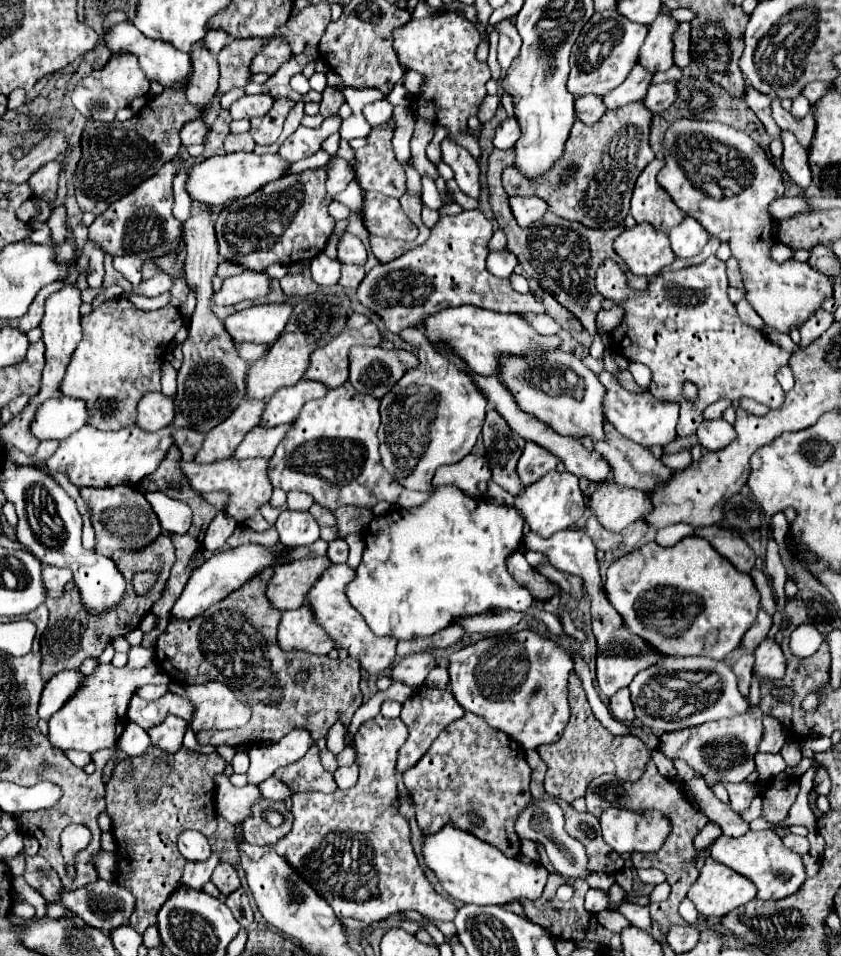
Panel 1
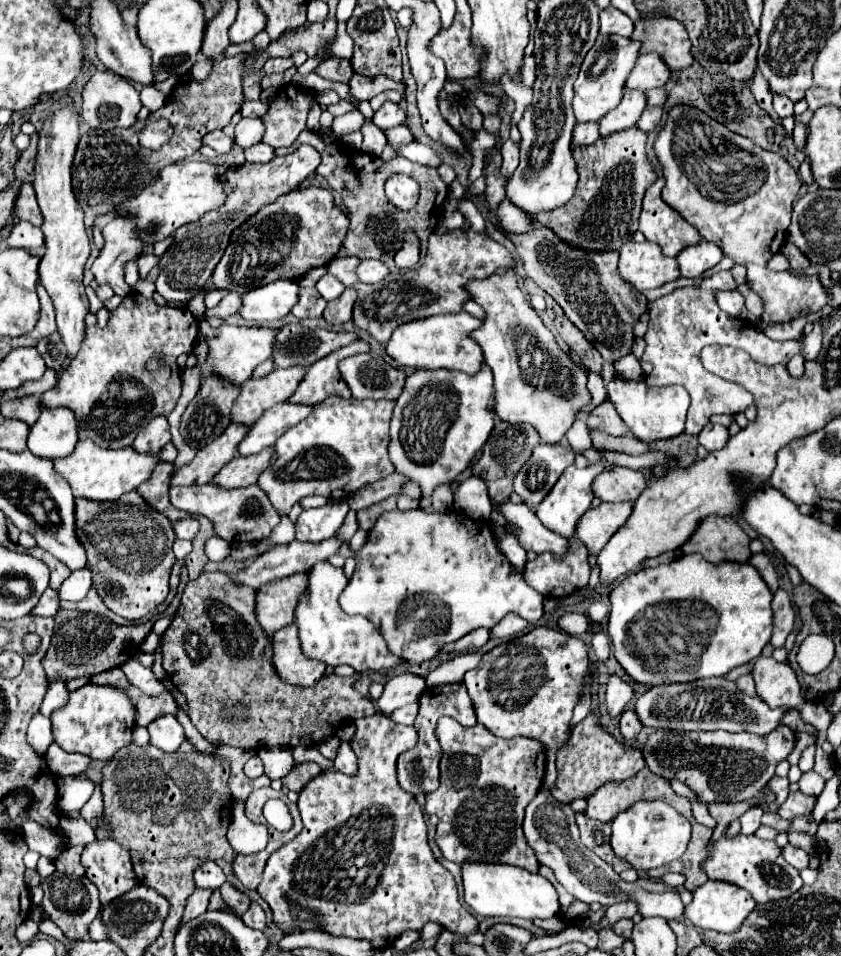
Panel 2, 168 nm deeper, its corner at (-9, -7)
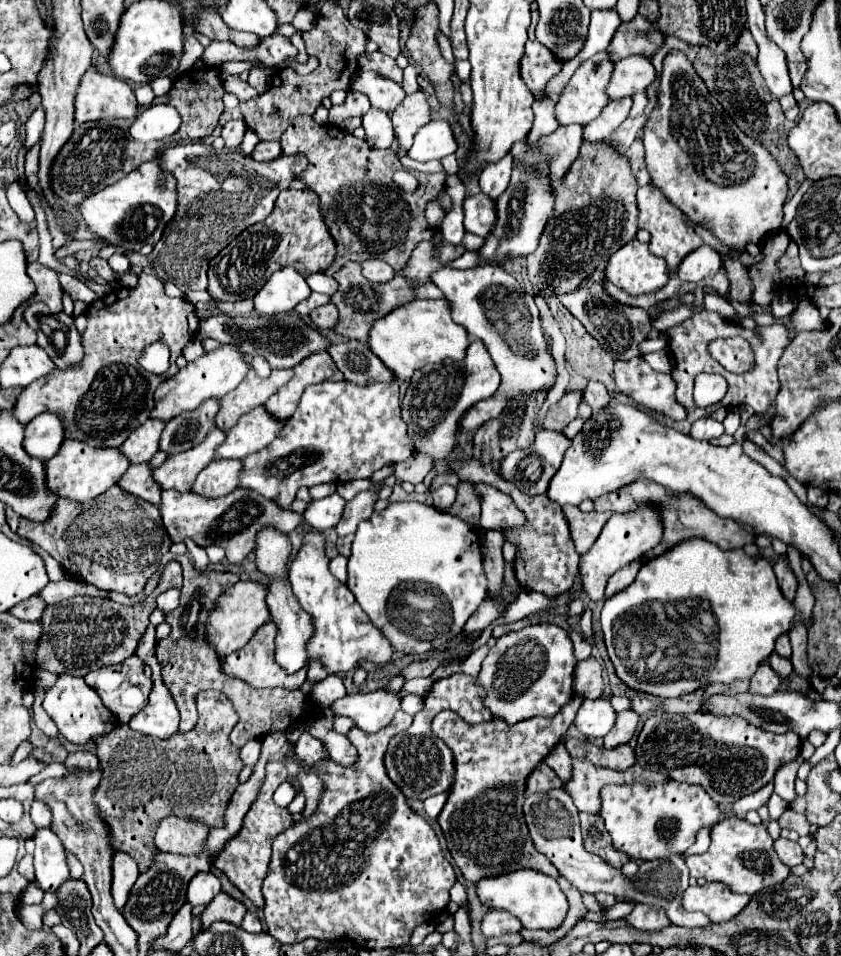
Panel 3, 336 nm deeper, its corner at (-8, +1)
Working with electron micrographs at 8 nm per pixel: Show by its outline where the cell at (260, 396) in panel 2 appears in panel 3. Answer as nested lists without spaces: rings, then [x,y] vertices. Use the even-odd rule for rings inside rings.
[[[249,370],[243,384],[221,398],[219,416],[215,418],[217,428],[221,428],[223,432],[231,430],[243,414],[251,412],[257,406],[263,406],[281,386],[291,380],[291,376],[293,370],[273,370],[271,376],[263,380],[253,370]]]

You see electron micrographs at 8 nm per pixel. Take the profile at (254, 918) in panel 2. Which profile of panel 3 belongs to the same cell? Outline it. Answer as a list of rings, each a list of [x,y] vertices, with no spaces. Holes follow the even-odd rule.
[[[247,912],[245,918],[243,918],[241,928],[247,930],[247,932],[261,932],[261,922],[259,922],[257,912]]]

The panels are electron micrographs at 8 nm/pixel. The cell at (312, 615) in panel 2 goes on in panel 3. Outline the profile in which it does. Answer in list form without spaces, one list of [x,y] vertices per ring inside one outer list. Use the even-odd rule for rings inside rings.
[[[305,536],[303,546],[291,564],[289,580],[297,602],[305,612],[311,614],[315,628],[311,640],[307,642],[309,660],[319,660],[329,670],[329,674],[353,670],[363,660],[373,664],[387,664],[391,660],[393,648],[387,644],[387,638],[383,638],[383,632],[371,624],[369,616],[359,608],[349,588],[329,572],[329,558],[325,556],[323,536]]]

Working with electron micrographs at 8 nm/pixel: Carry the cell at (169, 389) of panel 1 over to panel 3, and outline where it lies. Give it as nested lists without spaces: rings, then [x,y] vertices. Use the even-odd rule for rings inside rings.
[[[235,488],[231,494],[215,498],[215,500],[207,500],[205,496],[195,496],[195,492],[165,490],[161,494],[161,516],[163,516],[163,526],[165,526],[165,530],[173,542],[183,542],[185,538],[193,538],[199,546],[219,544],[225,548],[227,560],[231,564],[241,564],[253,552],[255,536],[259,534],[259,530],[271,526],[271,528],[279,528],[279,532],[291,532],[303,520],[301,514],[293,516],[291,510],[281,510],[275,502],[267,500],[265,496],[259,496],[257,492],[247,492],[247,488]]]

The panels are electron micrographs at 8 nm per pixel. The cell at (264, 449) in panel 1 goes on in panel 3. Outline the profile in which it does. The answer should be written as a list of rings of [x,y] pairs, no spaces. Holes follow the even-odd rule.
[[[215,460],[197,476],[191,492],[205,498],[219,498],[233,492],[239,484],[239,468],[243,468],[239,460]]]

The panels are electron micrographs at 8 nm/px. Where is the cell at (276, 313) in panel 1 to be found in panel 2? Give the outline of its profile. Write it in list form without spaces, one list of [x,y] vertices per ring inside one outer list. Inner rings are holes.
[[[204,320],[200,322],[200,332],[208,342],[208,358],[200,366],[200,380],[216,376],[236,386],[250,380],[254,368],[272,356],[272,344],[276,336],[276,330],[270,330],[270,328],[244,328],[244,326],[230,326],[230,324],[212,328]]]

